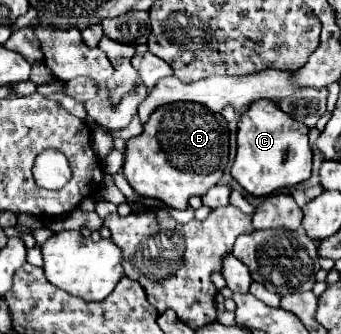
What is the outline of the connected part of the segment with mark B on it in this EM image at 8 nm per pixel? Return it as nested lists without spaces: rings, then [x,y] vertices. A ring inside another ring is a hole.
[[[177,102],[155,110],[143,134],[127,140],[123,172],[131,188],[145,198],[155,198],[171,208],[185,210],[191,196],[203,196],[215,186],[229,160],[229,128],[221,114],[211,114],[205,106]]]

